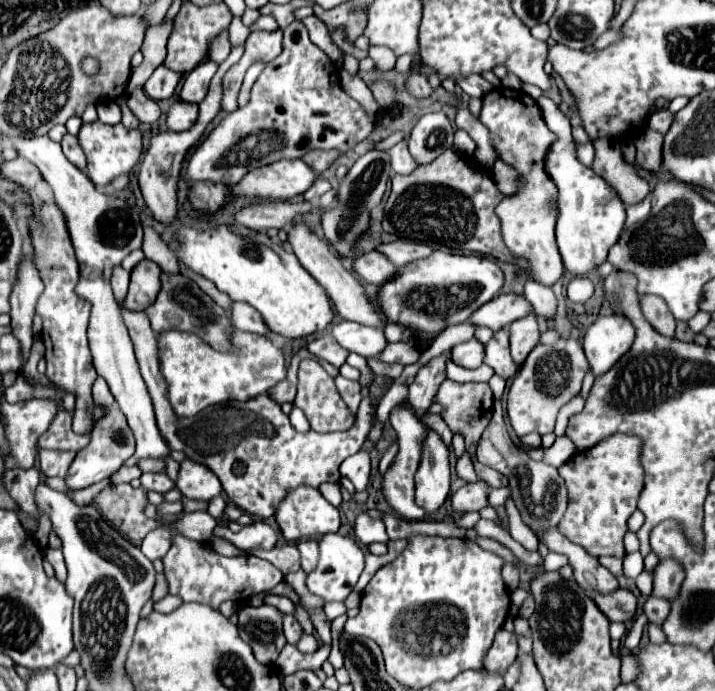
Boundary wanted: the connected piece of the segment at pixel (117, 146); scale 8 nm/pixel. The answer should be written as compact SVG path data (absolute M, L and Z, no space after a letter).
M100 121L84 123L78 133L78 141L86 153L86 159L88 159L86 169L88 169L88 177L92 179L94 185L108 185L118 175L130 173L142 153L140 129L128 129L122 123L118 123L118 125L104 125Z

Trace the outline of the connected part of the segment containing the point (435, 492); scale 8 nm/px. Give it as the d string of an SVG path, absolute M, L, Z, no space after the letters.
M434 429L428 431L422 449L422 463L416 471L416 503L426 515L432 515L442 507L450 493L450 451Z

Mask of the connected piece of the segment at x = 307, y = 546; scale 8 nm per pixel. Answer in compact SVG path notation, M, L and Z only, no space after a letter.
M306 539L306 541L300 541L296 547L298 547L300 555L302 555L302 569L306 573L316 569L316 563L318 563L318 541L316 539Z

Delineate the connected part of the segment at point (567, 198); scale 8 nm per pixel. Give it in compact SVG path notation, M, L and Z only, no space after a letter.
M540 95L538 105L542 109L542 117L548 129L558 135L558 141L552 145L546 159L546 171L560 191L560 197L558 197L560 215L556 223L558 249L562 255L564 269L574 277L582 277L588 271L594 271L596 267L600 267L606 261L610 247L618 241L620 231L624 227L624 219L626 219L624 203L616 195L616 191L606 185L602 177L598 177L590 167L584 167L576 159L574 143L572 143L574 139L570 133L570 121L558 109L558 105L546 95Z

